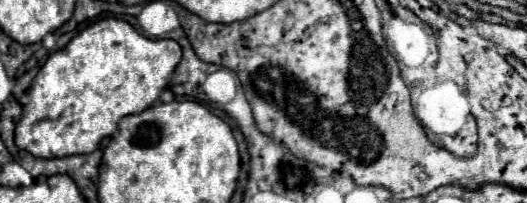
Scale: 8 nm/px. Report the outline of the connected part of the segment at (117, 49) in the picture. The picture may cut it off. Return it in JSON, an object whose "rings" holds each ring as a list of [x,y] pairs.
{"rings":[[[102,18],[78,32],[66,48],[48,56],[46,64],[36,74],[28,88],[30,102],[24,106],[22,118],[16,124],[16,146],[36,158],[64,158],[70,154],[90,154],[104,136],[116,132],[118,120],[146,110],[154,104],[160,92],[168,86],[170,74],[178,66],[182,50],[174,40],[150,40],[138,34],[128,22],[118,18]]]}

